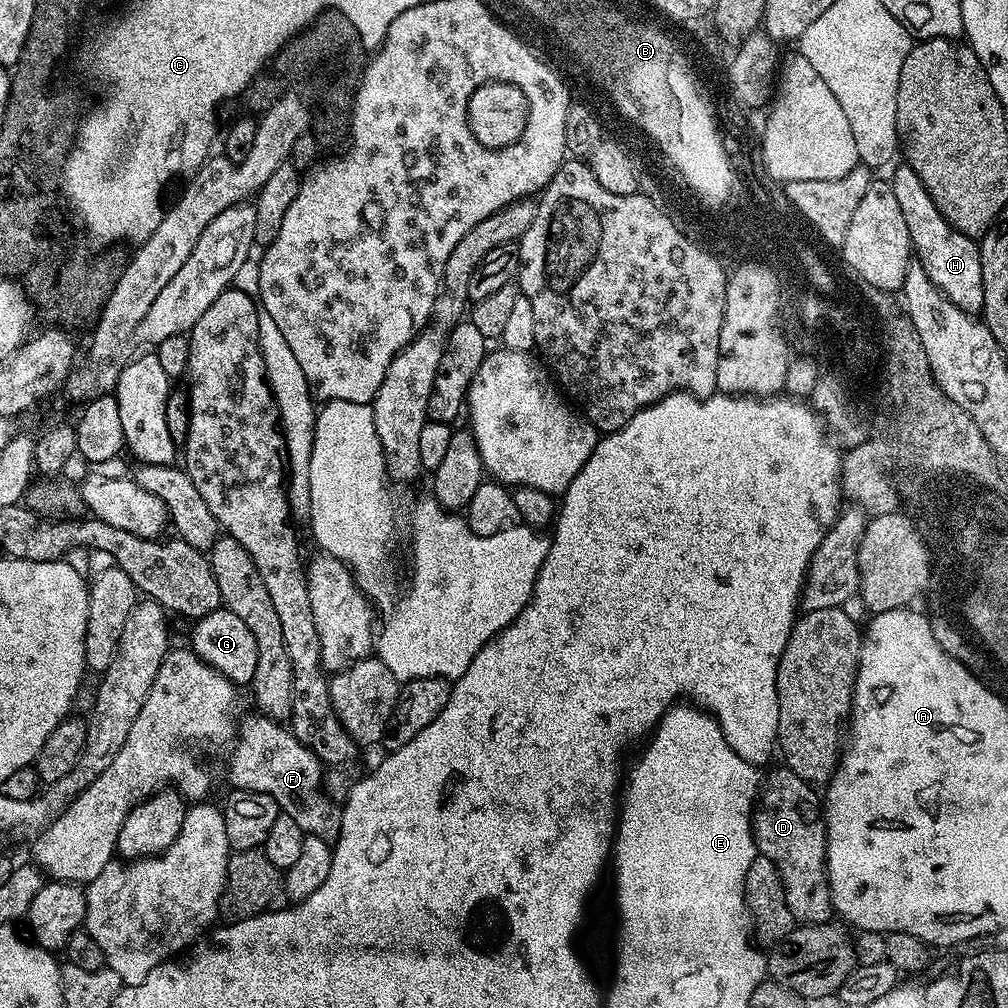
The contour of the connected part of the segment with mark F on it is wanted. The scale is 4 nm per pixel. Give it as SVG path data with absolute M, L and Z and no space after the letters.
M263 714L248 716L239 721L238 735L231 745L232 757L228 760L228 780L233 785L233 789L241 792L265 792L278 802L281 813L294 822L310 836L317 836L329 842L335 841L340 834L340 808L332 805L326 797L320 793L320 771L322 765L305 744L298 742L296 736L283 723L269 720Z

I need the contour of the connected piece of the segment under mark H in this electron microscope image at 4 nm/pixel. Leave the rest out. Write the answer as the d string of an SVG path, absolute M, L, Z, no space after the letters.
M901 166L890 183L894 190L894 198L898 198L898 207L902 210L902 218L906 222L906 230L910 234L912 251L915 259L926 270L930 282L938 286L938 290L954 306L963 312L979 313L984 307L982 298L982 262L980 261L980 245L973 237L962 234L934 206L934 198L922 186L918 174L907 166Z

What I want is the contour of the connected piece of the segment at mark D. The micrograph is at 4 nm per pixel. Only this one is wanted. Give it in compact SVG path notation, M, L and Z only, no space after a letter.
M780 766L777 772L772 772L768 776L768 781L764 784L764 793L761 794L760 800L758 796L758 803L754 808L754 815L752 817L752 837L756 839L756 851L759 855L770 858L770 862L774 862L774 866L778 866L778 874L784 883L784 893L786 894L786 906L790 906L790 914L793 921L797 925L803 926L806 924L826 924L833 919L834 909L832 906L832 891L828 885L828 829L824 822L824 813L822 811L821 801L816 800L813 789L805 783L804 780L798 778L798 774L794 774L786 766Z

